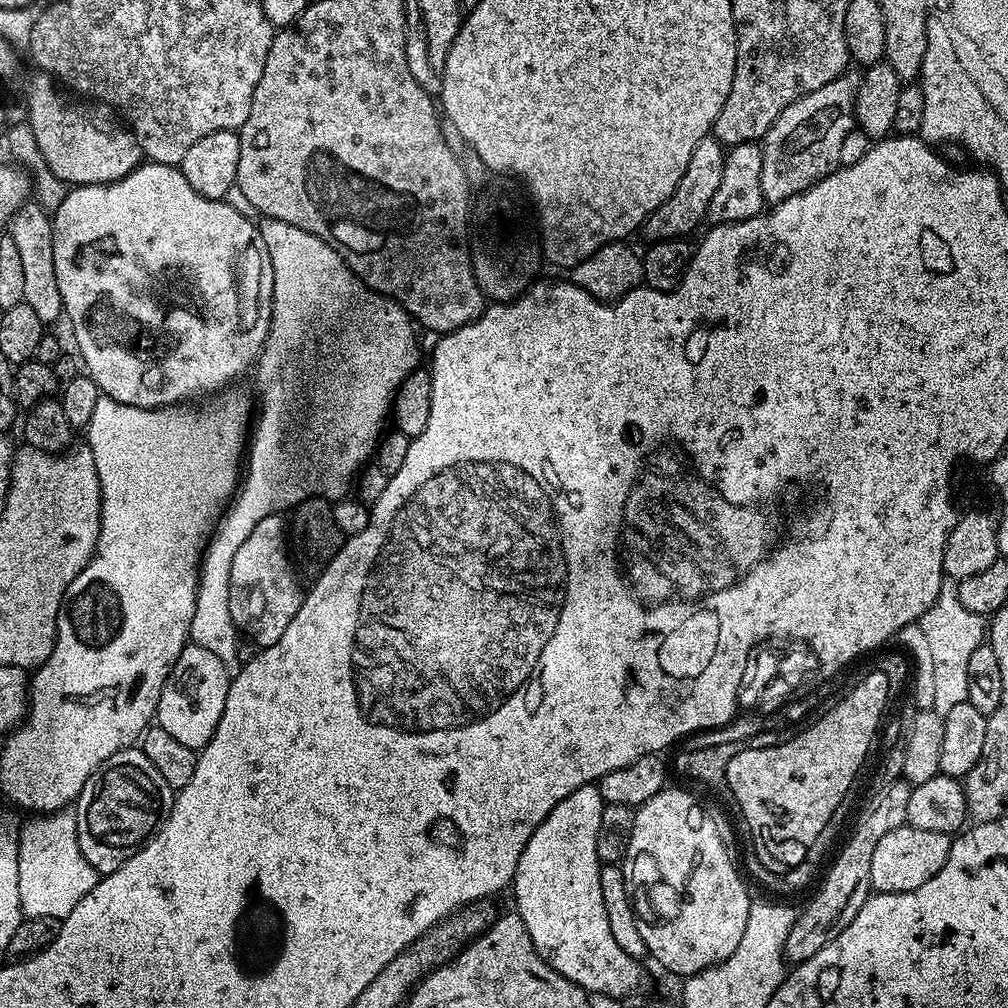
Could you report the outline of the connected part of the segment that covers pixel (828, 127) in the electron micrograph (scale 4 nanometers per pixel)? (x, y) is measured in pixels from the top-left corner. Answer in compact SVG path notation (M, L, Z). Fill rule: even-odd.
M853 70L834 78L834 82L826 82L826 86L818 86L818 90L799 96L770 126L762 141L762 194L769 205L779 204L781 200L790 198L810 186L814 186L822 178L841 167L840 155L844 152L844 139L854 132L854 109L856 95L860 85L861 73Z

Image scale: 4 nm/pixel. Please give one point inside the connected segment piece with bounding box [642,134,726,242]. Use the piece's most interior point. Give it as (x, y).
(688, 207)

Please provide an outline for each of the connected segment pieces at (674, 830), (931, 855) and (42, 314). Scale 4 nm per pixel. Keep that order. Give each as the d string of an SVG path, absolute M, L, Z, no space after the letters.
M666 786L635 809L634 834L630 834L630 846L622 867L628 894L632 897L632 909L636 911L638 931L642 934L642 942L646 942L648 956L656 959L666 971L687 978L734 954L746 930L746 918L754 900L748 897L748 888L740 877L737 861L728 864L720 840L716 840L716 828L708 824L708 816L692 804L692 796L684 796L688 788L672 787Z
M903 827L890 830L882 842L874 846L874 859L870 861L870 882L876 892L909 892L918 890L922 882L930 882L942 870L946 858L950 854L953 837L949 834L938 834L935 830L918 830L917 828Z
M29 200L23 208L17 210L7 227L8 234L17 243L17 251L21 256L21 265L24 270L25 289L24 303L28 304L38 318L45 324L51 324L57 317L60 318L63 308L60 305L61 294L58 291L58 282L54 273L53 230L51 215L37 201Z

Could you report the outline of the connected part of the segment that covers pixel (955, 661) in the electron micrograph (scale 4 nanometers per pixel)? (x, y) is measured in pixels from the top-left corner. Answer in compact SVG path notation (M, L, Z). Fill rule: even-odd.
M945 577L942 590L930 610L920 617L920 629L930 645L934 667L934 706L932 710L940 716L950 713L951 708L968 700L967 667L974 650L984 642L986 636L985 619L973 614L957 598L959 581Z

